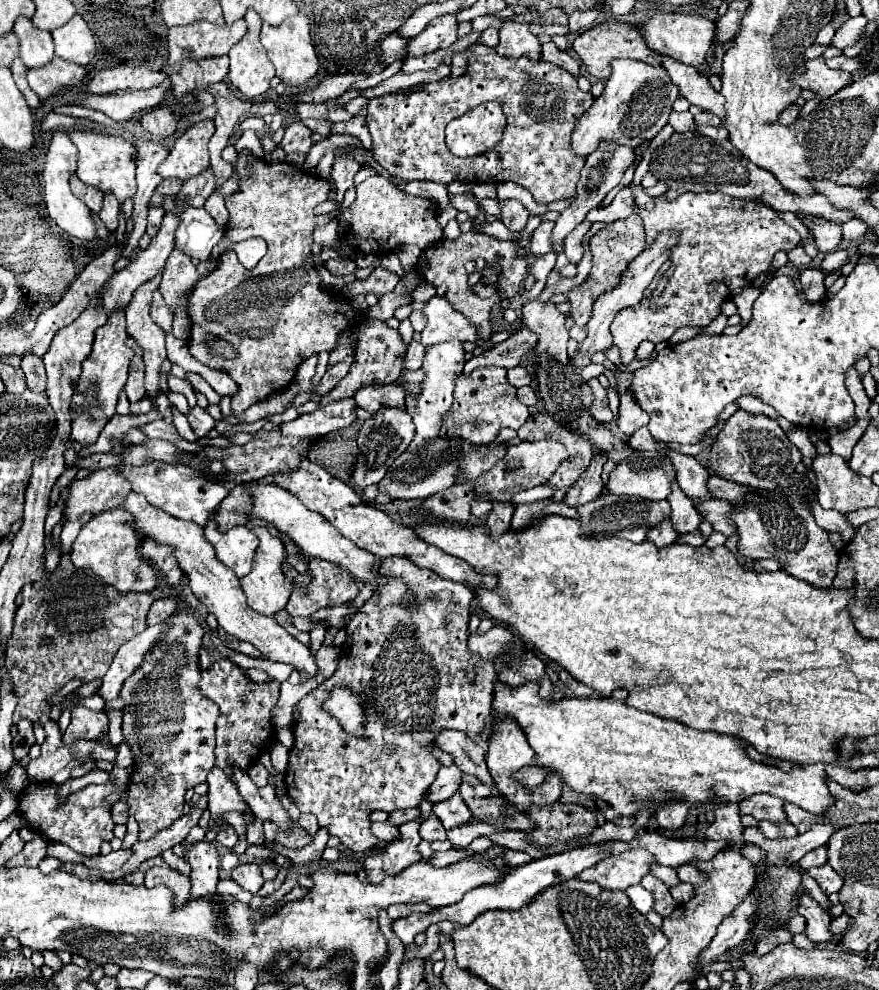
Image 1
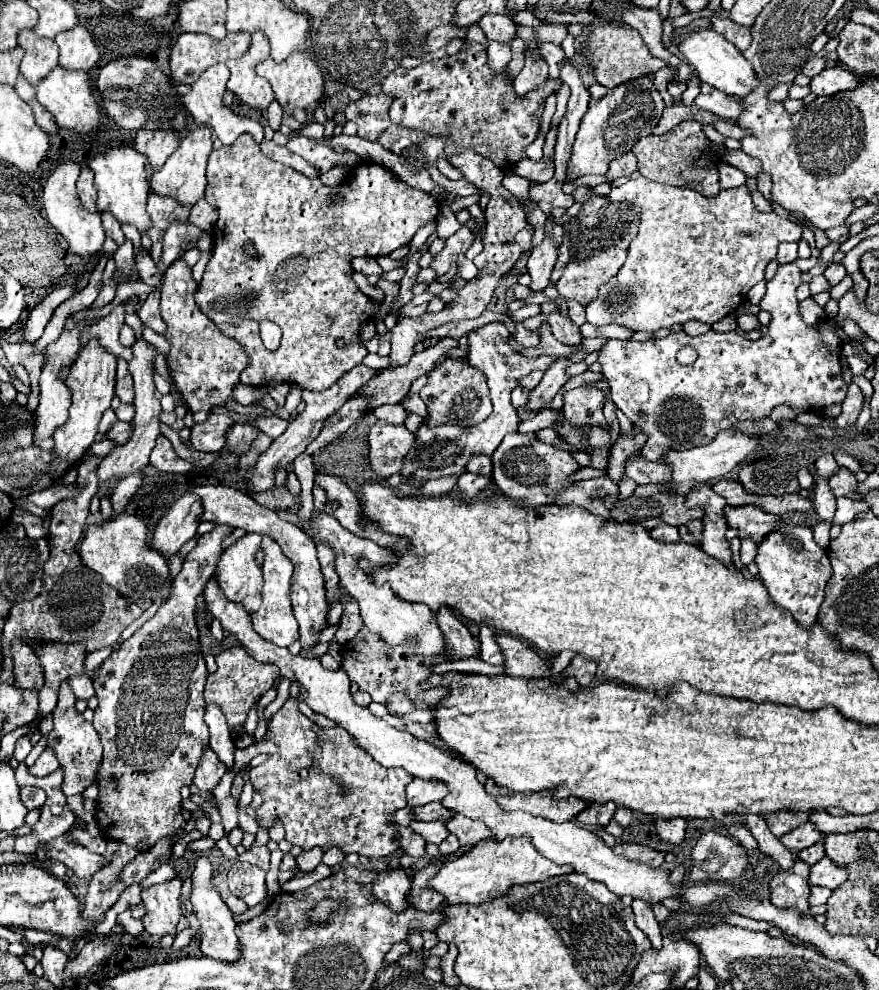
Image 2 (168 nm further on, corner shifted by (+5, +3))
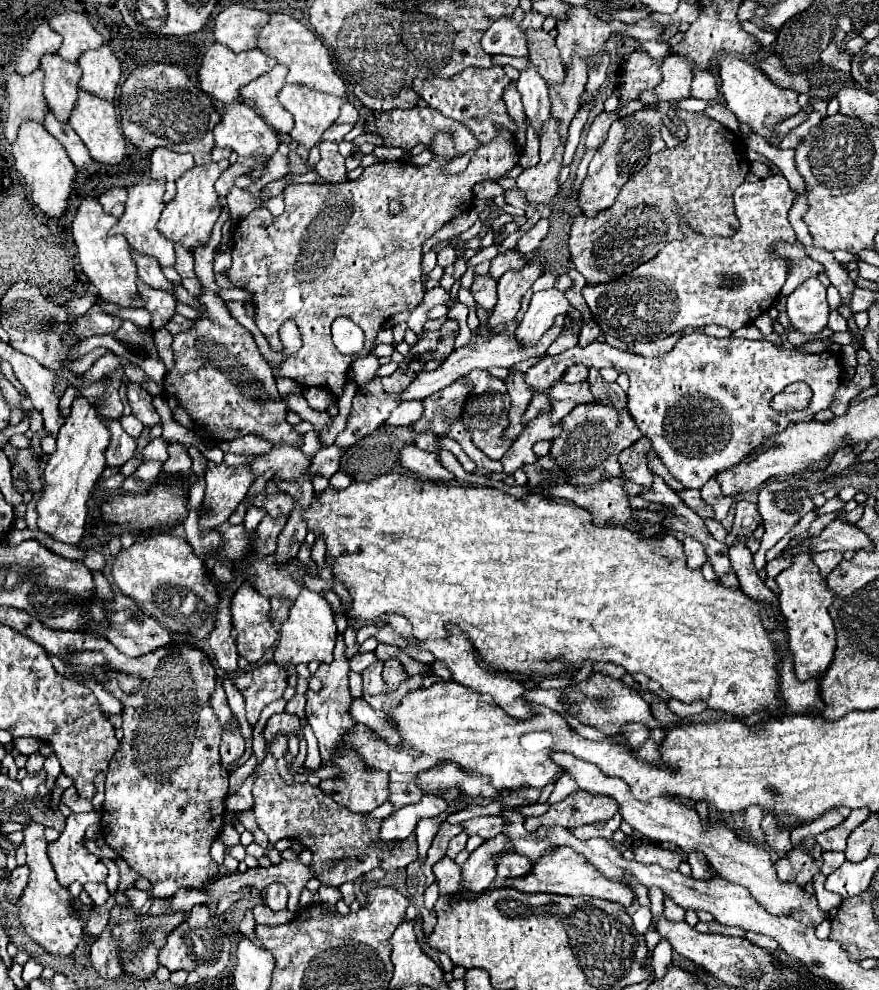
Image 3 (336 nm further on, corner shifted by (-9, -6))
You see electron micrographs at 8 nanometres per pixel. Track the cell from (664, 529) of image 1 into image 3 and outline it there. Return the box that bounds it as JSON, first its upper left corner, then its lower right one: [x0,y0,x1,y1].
[683,537,707,569]

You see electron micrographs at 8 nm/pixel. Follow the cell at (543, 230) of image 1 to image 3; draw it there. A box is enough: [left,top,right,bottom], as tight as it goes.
[517,219,549,253]

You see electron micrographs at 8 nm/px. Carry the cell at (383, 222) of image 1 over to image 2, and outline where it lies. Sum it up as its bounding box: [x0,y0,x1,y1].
[195,134,439,390]

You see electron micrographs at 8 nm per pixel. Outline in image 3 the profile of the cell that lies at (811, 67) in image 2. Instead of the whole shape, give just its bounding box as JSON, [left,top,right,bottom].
[719,55,801,147]

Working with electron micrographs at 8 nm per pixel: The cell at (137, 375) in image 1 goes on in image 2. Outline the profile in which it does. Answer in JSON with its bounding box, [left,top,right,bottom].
[117,358,133,404]

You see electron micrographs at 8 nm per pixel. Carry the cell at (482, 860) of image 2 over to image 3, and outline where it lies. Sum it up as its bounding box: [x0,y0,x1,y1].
[507,847,637,907]

